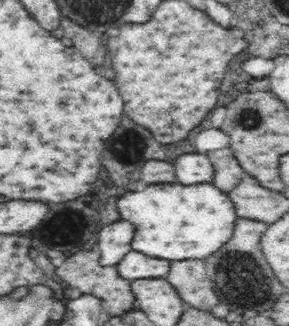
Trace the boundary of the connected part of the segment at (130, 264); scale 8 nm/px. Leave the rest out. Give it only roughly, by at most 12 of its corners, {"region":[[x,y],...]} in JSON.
{"region":[[131,252],[117,266],[127,280],[169,276],[171,262]]}

